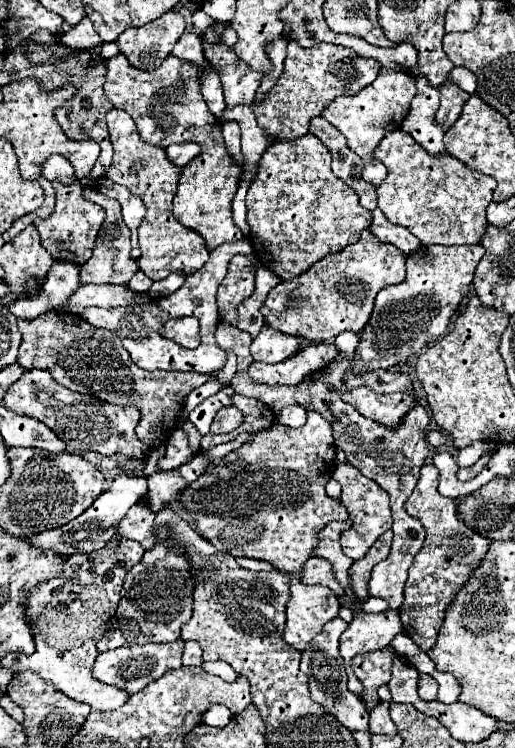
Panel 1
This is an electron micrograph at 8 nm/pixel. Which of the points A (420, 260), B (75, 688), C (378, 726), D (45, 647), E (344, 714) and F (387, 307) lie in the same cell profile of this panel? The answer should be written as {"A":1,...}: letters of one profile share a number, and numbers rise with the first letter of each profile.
{"A":1,"B":2,"C":3,"D":2,"E":4,"F":1}

